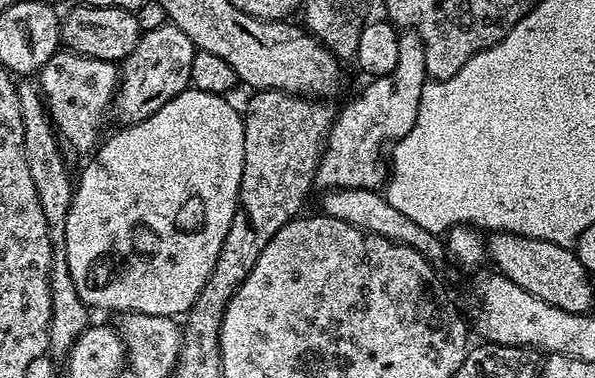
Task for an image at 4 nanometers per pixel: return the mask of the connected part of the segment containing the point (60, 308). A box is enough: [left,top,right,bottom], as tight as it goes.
[17,80,90,358]

